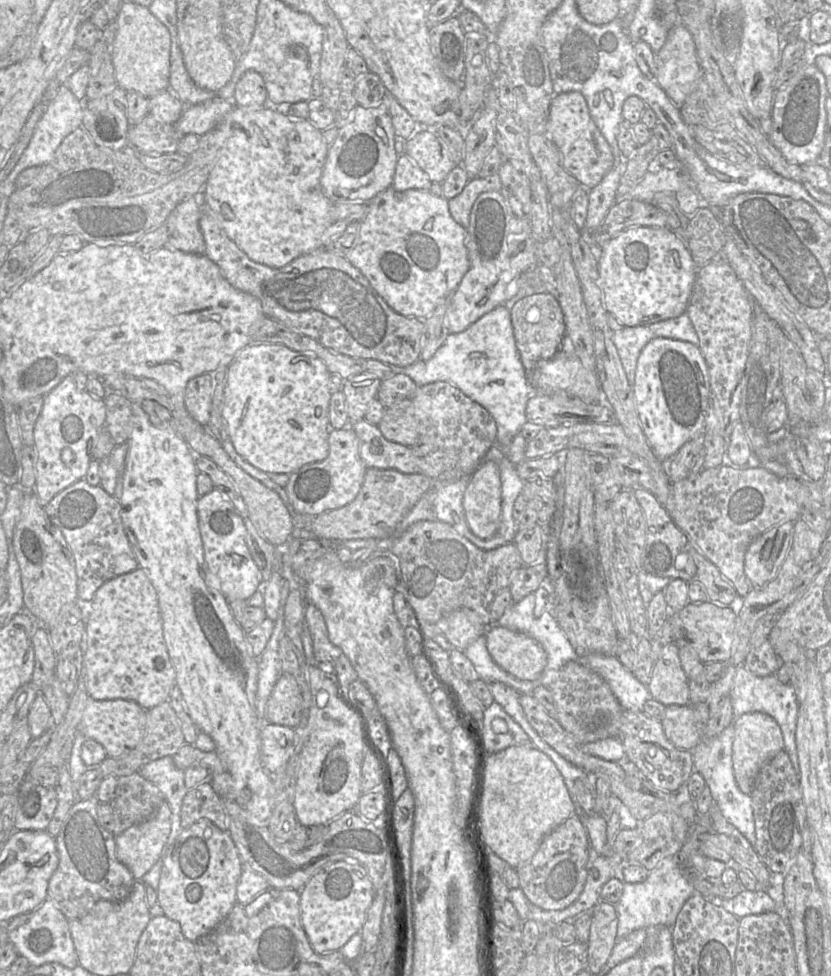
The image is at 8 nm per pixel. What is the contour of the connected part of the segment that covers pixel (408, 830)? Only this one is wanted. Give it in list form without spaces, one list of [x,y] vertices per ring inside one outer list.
[[[406,789],[395,800],[393,819],[397,843],[401,853],[404,881],[410,881],[410,853],[414,822],[414,797],[410,789]]]

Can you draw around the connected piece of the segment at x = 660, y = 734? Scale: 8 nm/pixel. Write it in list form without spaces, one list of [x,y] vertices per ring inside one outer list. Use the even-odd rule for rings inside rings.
[[[569,661],[557,671],[557,679],[549,689],[557,711],[557,720],[579,743],[608,737],[618,738],[627,759],[657,788],[676,792],[694,771],[692,751],[677,748],[666,736],[662,722],[644,711],[622,708],[608,684],[596,672],[580,662]]]

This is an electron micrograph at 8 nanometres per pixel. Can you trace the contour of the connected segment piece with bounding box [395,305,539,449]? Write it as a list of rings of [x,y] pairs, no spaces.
[[[500,305],[484,314],[467,329],[449,334],[443,345],[427,361],[418,359],[403,369],[395,369],[409,376],[416,385],[424,386],[436,381],[449,382],[459,388],[466,396],[483,406],[494,418],[497,425],[496,445],[505,449],[527,422],[526,406],[535,392],[529,382],[516,347],[510,310]]]

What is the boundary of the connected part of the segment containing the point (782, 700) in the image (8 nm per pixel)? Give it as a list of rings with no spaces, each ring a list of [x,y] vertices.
[[[730,662],[726,663],[724,674],[719,680],[712,683],[711,686],[711,694],[707,700],[710,713],[715,713],[721,699],[727,696],[731,699],[734,720],[745,713],[757,711],[773,717],[781,728],[784,740],[784,750],[789,755],[795,773],[800,779],[800,766],[798,763],[795,740],[799,703],[794,687],[791,684],[786,685],[781,683],[776,674],[758,677],[750,673],[743,665],[734,666]]]

